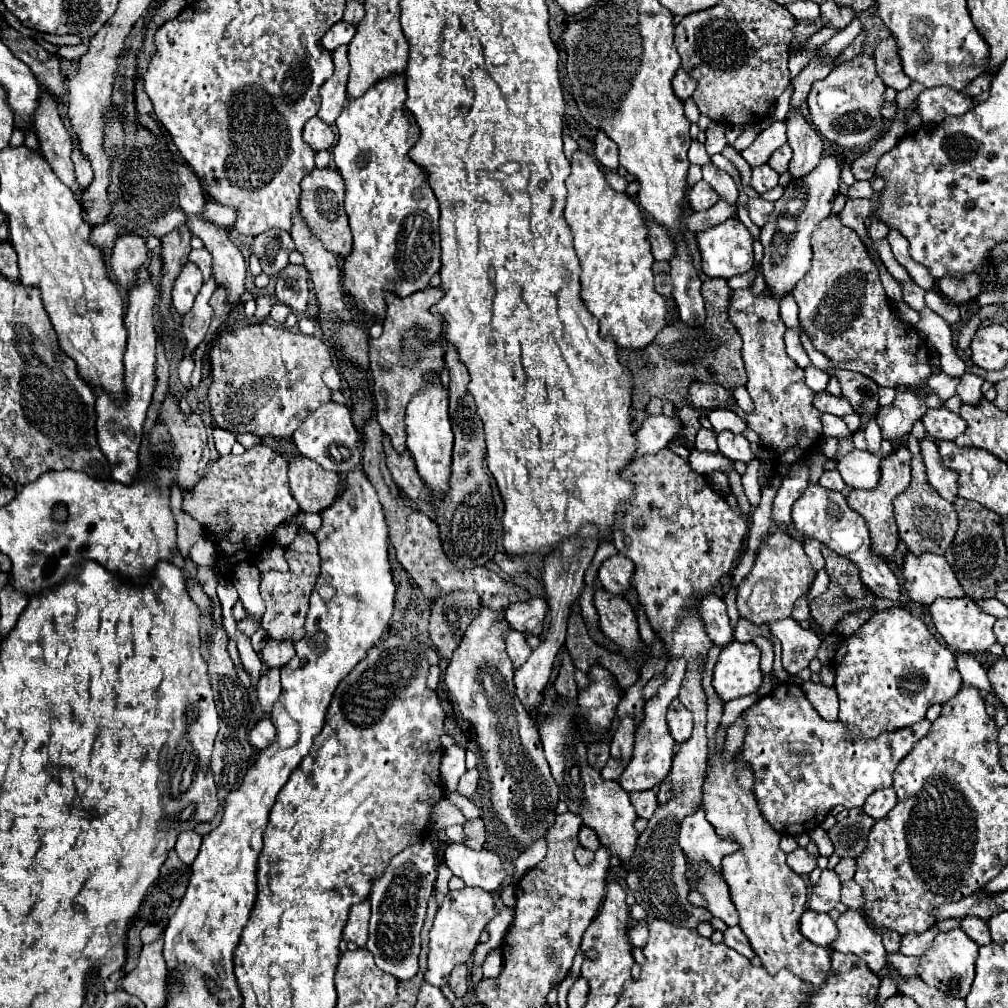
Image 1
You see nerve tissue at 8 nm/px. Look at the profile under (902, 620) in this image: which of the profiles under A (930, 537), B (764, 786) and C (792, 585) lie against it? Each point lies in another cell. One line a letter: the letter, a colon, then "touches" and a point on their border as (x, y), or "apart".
A: apart
B: touches (878, 736)
C: apart

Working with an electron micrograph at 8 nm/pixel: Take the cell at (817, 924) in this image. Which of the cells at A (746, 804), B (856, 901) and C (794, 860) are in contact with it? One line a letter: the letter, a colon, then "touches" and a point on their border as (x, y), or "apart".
A: touches (804, 936)
B: apart
C: apart

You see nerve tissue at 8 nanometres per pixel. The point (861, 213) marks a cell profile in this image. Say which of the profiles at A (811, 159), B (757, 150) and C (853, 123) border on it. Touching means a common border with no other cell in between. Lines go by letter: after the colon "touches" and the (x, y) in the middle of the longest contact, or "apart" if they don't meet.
A: apart
B: apart
C: apart

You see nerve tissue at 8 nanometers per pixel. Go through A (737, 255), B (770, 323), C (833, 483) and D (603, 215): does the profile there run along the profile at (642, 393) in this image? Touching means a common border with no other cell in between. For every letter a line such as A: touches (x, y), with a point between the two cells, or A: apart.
A: touches (719, 277)
B: touches (739, 336)
C: apart
D: touches (644, 346)

